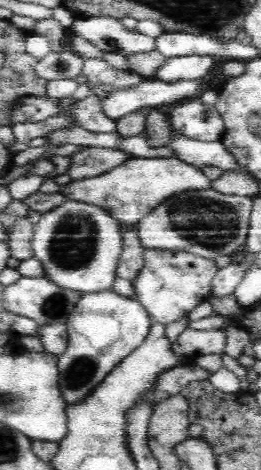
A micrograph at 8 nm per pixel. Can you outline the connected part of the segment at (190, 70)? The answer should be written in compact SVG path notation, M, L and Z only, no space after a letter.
M211 55L169 57L167 62L153 74L152 78L165 82L203 78L215 68L217 60L221 59Z

